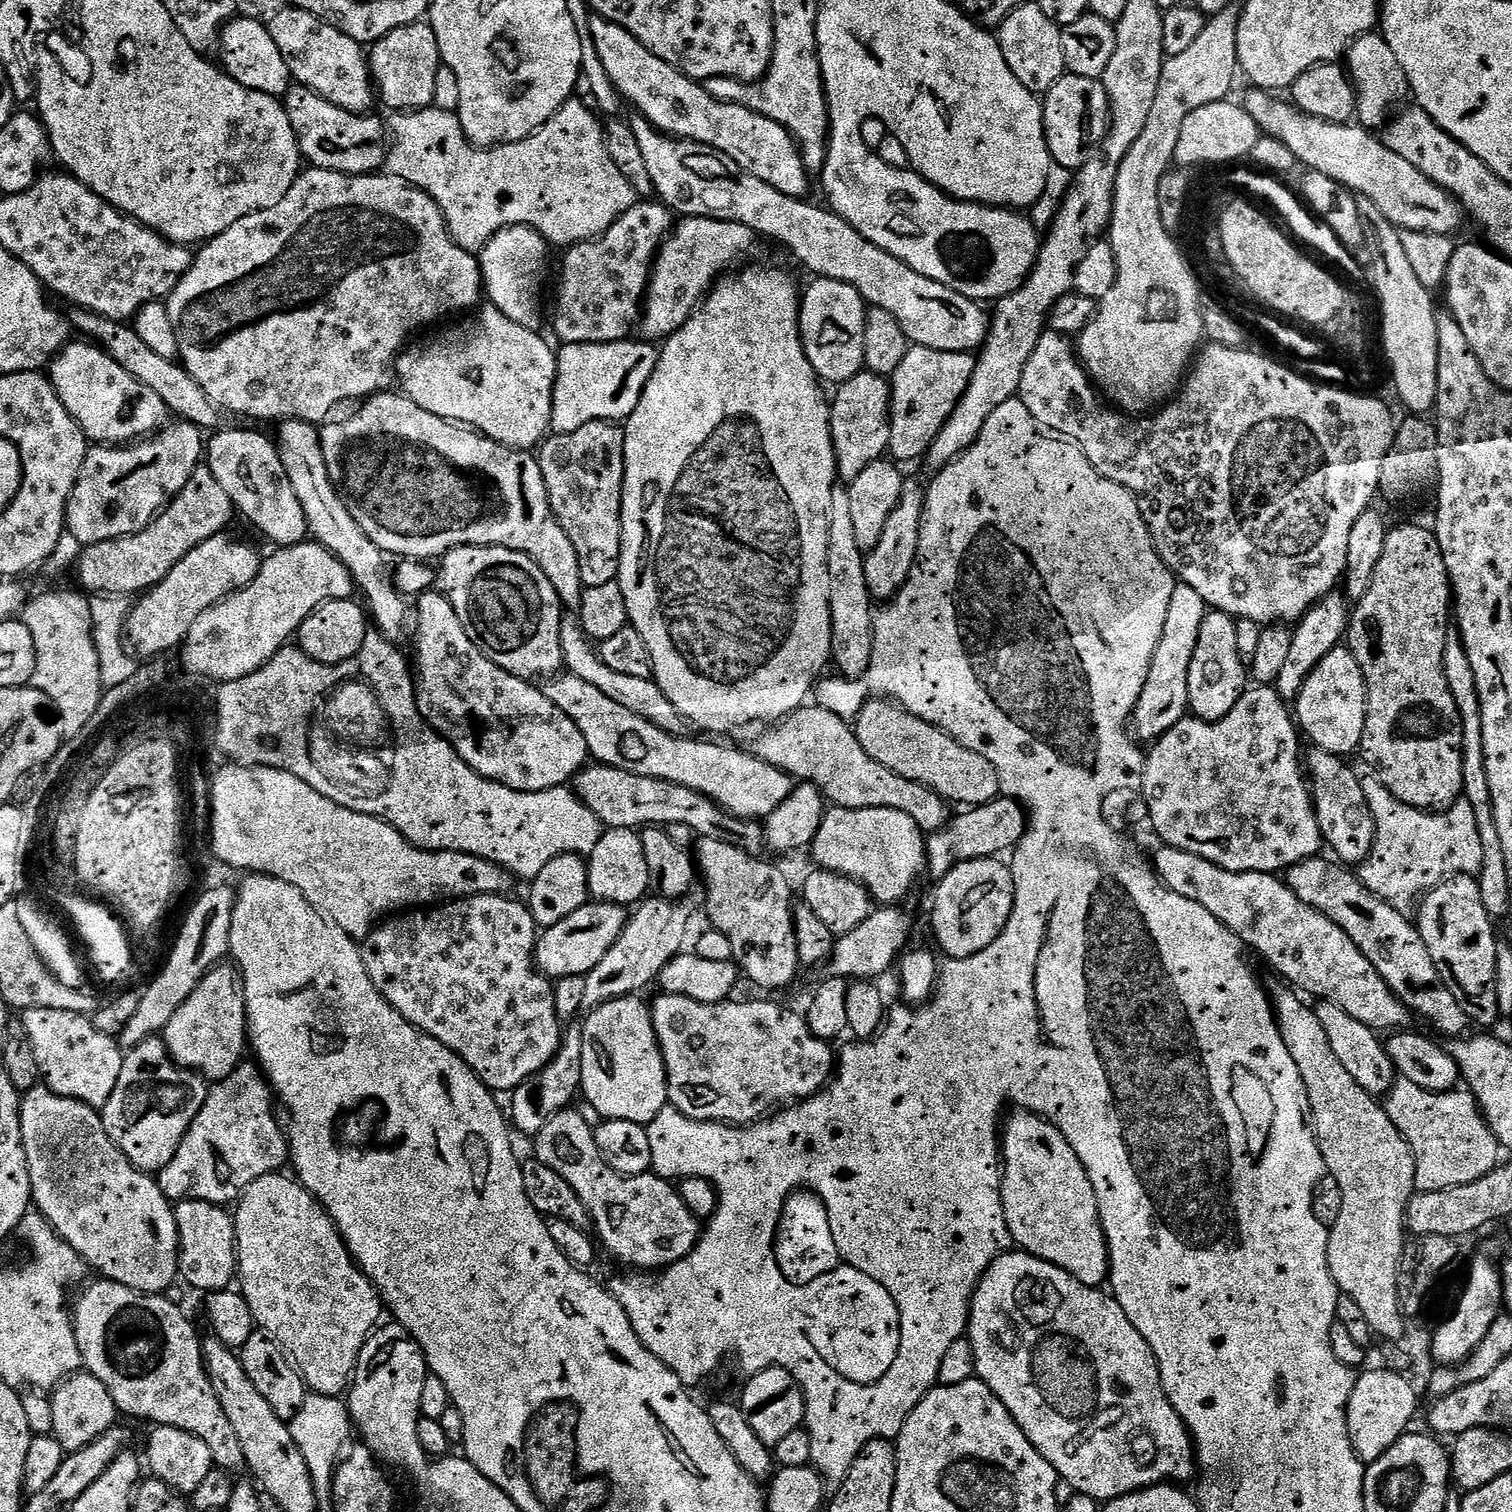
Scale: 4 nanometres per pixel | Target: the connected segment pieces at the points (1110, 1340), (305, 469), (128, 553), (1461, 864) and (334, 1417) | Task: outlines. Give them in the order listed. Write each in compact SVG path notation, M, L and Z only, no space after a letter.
M1008 1250L993 1260L976 1285L976 1291L973 1292L970 1301L966 1336L972 1341L978 1379L990 1386L990 1390L1000 1399L1002 1406L1010 1410L1022 1434L1026 1434L1026 1438L1030 1438L1038 1454L1042 1454L1042 1458L1046 1458L1046 1462L1054 1466L1057 1477L1061 1481L1068 1480L1073 1493L1081 1492L1095 1500L1107 1502L1122 1498L1140 1488L1153 1488L1155 1484L1165 1482L1184 1482L1180 1480L1191 1478L1192 1468L1194 1472L1194 1445L1184 1419L1176 1413L1162 1386L1160 1363L1156 1361L1146 1338L1142 1338L1134 1322L1130 1322L1130 1318L1126 1316L1126 1310L1122 1310L1122 1306L1107 1291L1086 1286L1066 1270L1037 1256L1031 1256L1029 1252Z
M295 418L285 419L280 426L280 440L278 439L280 457L286 474L294 486L294 492L302 502L311 539L345 564L355 580L355 587L360 592L364 591L364 596L368 599L366 608L375 627L391 641L399 641L399 636L404 632L404 623L407 620L409 623L410 620L409 605L408 608L404 605L405 597L396 588L390 572L384 569L385 553L381 552L378 545L375 545L359 528L358 522L351 516L345 497L338 491L337 485L336 488L332 485L334 476L330 471L330 461L323 457L321 429L317 425L305 424Z
M207 466L196 468L190 482L186 482L183 490L172 497L164 511L152 523L146 525L141 532L135 532L132 536L126 536L122 540L107 540L101 544L89 544L81 551L78 561L81 584L79 587L85 593L100 592L96 594L107 594L112 598L128 598L131 597L131 592L143 593L153 584L160 583L164 578L164 573L169 568L173 568L177 559L184 553L192 548L197 548L198 545L210 538L221 535L227 529L224 527L231 522L232 516L234 517L234 509L230 494L226 494L226 490L218 482L218 478L214 478L214 474Z
M1375 778L1363 781L1366 802L1374 814L1376 837L1372 853L1358 868L1358 877L1374 894L1408 914L1425 894L1453 876L1475 877L1483 867L1483 842L1478 818L1461 798L1447 812L1433 814L1402 803Z
M307 1393L303 1400L302 1410L289 1421L288 1425L291 1437L294 1438L299 1452L306 1459L317 1495L329 1495L333 1489L337 1466L354 1445L354 1425L348 1412L347 1403L339 1397Z

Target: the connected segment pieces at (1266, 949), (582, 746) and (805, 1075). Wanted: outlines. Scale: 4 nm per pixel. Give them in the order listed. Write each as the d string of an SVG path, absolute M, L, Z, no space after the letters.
M1167 846L1157 850L1154 867L1161 884L1206 906L1245 949L1253 948L1301 993L1309 992L1342 1006L1350 1018L1358 1018L1373 1030L1400 1030L1407 1025L1408 1008L1391 992L1362 950L1330 918L1300 902L1279 875L1222 870L1198 854Z
M429 590L419 597L414 604L414 624L416 620L416 660L418 672L424 676L424 688L428 688L428 692L432 692L432 696L440 696L440 704L452 704L452 700L456 700L456 708L468 708L468 712L472 712L472 716L476 716L476 720L480 720L480 728L484 728L484 740L480 740L480 744L472 744L472 740L464 740L464 744L460 744L460 748L456 751L458 755L467 762L468 765L479 776L485 776L487 780L493 780L496 784L505 784L507 788L524 792L540 792L542 790L550 790L551 788L559 789L560 784L566 785L576 776L581 769L589 763L588 747L586 746L586 738L582 738L582 730L578 730L578 726L574 724L572 719L565 712L560 710L554 702L550 702L550 698L546 698L546 694L539 688L535 688L535 683L529 682L523 676L515 676L506 670L502 670L502 666L498 666L494 662L490 662L490 658L486 658L486 654L482 654L482 650L478 650L478 646L474 646L474 642L470 638L470 634L466 634L466 626L458 618L458 614L454 610L454 606L448 601L448 597L440 590Z
M679 996L677 1000L664 1000L664 1045L660 1047L660 1053L668 1052L668 1061L664 1064L672 1064L672 1081L668 1084L676 1084L676 1088L688 1088L688 1072L692 1072L692 1084L696 1084L696 1112L692 1112L691 1120L709 1120L711 1124L731 1124L733 1126L747 1126L755 1124L761 1118L769 1115L768 1108L777 1106L791 1106L799 1101L807 1100L816 1095L831 1081L834 1075L834 1048L827 1040L819 1040L808 1029L807 1019L780 1004L771 1004L768 1000L752 1000L749 1004L703 1004L691 1000L688 997Z

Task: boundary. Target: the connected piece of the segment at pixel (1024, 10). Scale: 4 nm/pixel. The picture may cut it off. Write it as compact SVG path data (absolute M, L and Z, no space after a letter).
M1035 2L1021 3L1019 8L1010 13L999 25L998 39L1000 49L1018 82L1026 86L1026 90L1037 94L1047 94L1066 74L1064 63L1066 54L1062 54L1062 28L1046 14Z

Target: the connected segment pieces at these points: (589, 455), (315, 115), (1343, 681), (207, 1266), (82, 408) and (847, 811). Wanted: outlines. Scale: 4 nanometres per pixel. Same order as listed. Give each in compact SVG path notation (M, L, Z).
M595 420L573 432L552 434L539 445L538 459L552 512L578 554L580 583L587 589L615 581L620 575L623 431L615 423Z
M299 86L289 87L288 95L283 97L282 103L294 126L296 141L300 143L300 155L311 167L330 170L330 166L338 166L342 158L340 152L346 154L350 146L360 142L354 128L362 128L362 124L366 124L362 122L362 114L344 112L317 92Z
M1341 646L1330 650L1330 654L1326 654L1326 658L1322 658L1322 662L1318 662L1318 666L1312 671L1312 674L1308 681L1304 684L1303 690L1300 691L1300 696L1294 701L1294 716L1298 721L1299 727L1302 729L1303 735L1308 736L1313 741L1311 742L1315 747L1326 750L1330 754L1335 756L1342 756L1345 758L1351 757L1351 752L1355 753L1359 749L1362 742L1362 730L1366 726L1366 710L1368 709L1368 688L1364 684L1364 675L1362 670L1358 666L1358 662L1354 658L1354 654L1348 651L1347 647Z
M182 1200L175 1205L180 1249L175 1252L181 1281L202 1290L201 1293L225 1291L238 1272L238 1237L233 1217L223 1207L201 1200Z
M92 342L84 343L88 344L65 344L50 365L50 379L52 389L58 394L62 406L66 406L66 410L74 418L74 422L78 422L89 441L100 446L128 446L153 435L169 423L168 407L162 402L162 398L158 398L158 394L154 394L154 390L150 390L150 386L142 386L142 382L138 382L138 378L127 372L103 347Z
M829 807L818 834L812 839L810 853L825 872L849 876L868 889L877 905L896 906L908 896L916 879L926 868L926 836L910 814L893 808Z

